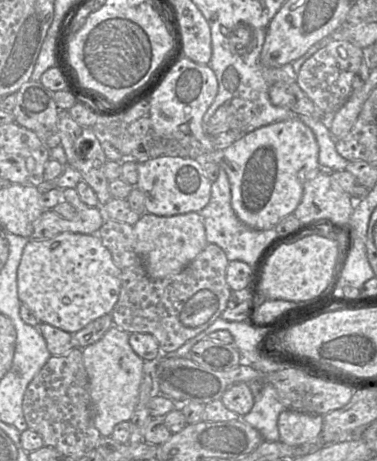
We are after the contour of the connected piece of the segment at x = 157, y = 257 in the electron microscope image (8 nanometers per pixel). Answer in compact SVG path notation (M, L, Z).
M198 212L173 216L142 214L133 225L135 252L140 256L147 274L152 278L165 278L179 273L208 244L203 218Z

